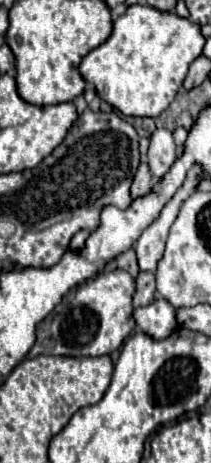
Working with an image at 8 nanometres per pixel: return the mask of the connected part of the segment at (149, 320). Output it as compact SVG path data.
M156 298L152 304L136 308L134 320L136 320L136 326L142 328L142 332L158 340L170 336L178 328L176 308L170 306L170 302L166 302L164 298Z

